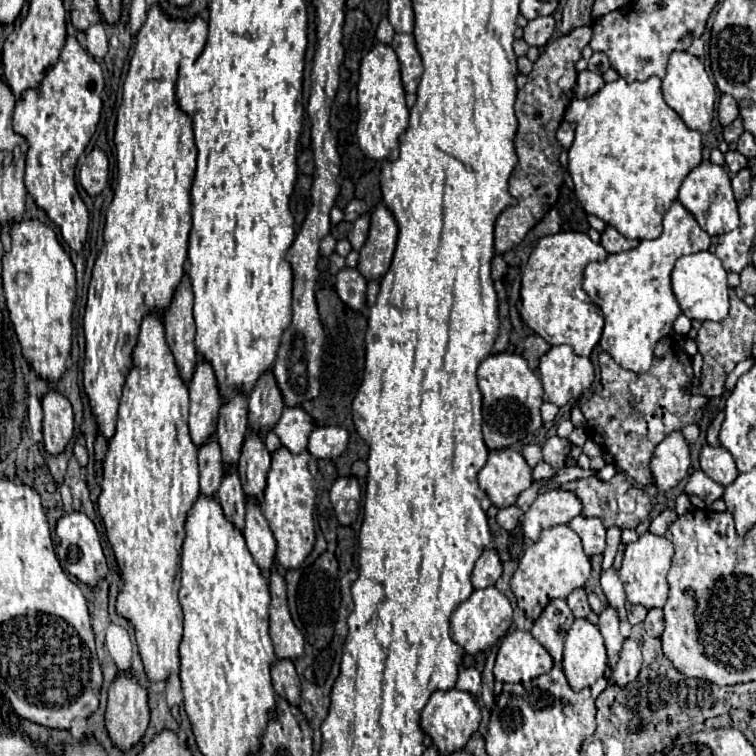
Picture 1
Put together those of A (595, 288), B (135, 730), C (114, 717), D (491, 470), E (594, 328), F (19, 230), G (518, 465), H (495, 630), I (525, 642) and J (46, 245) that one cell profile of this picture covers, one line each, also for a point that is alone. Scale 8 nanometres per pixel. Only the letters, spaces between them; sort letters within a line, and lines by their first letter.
A
B C
D G
E
F J
H
I

